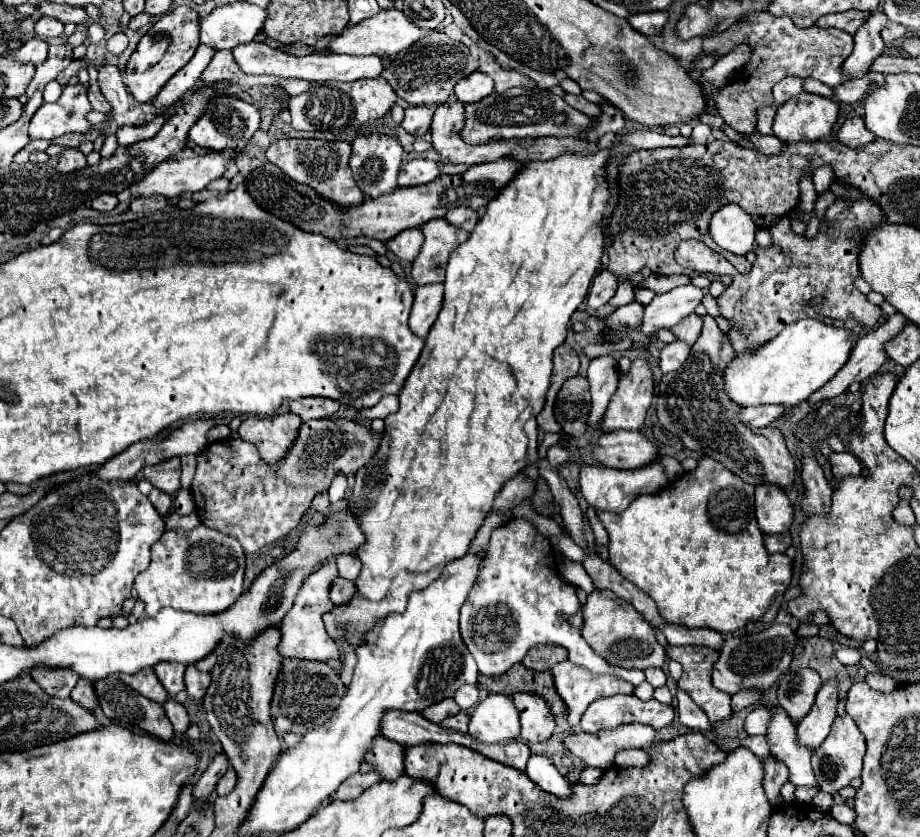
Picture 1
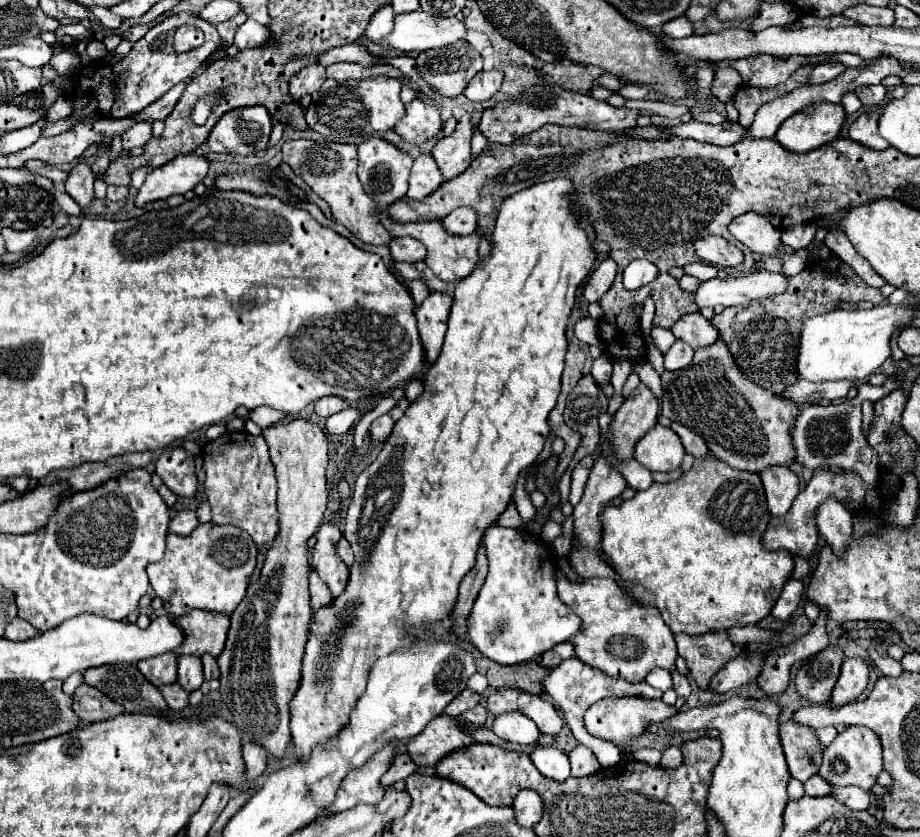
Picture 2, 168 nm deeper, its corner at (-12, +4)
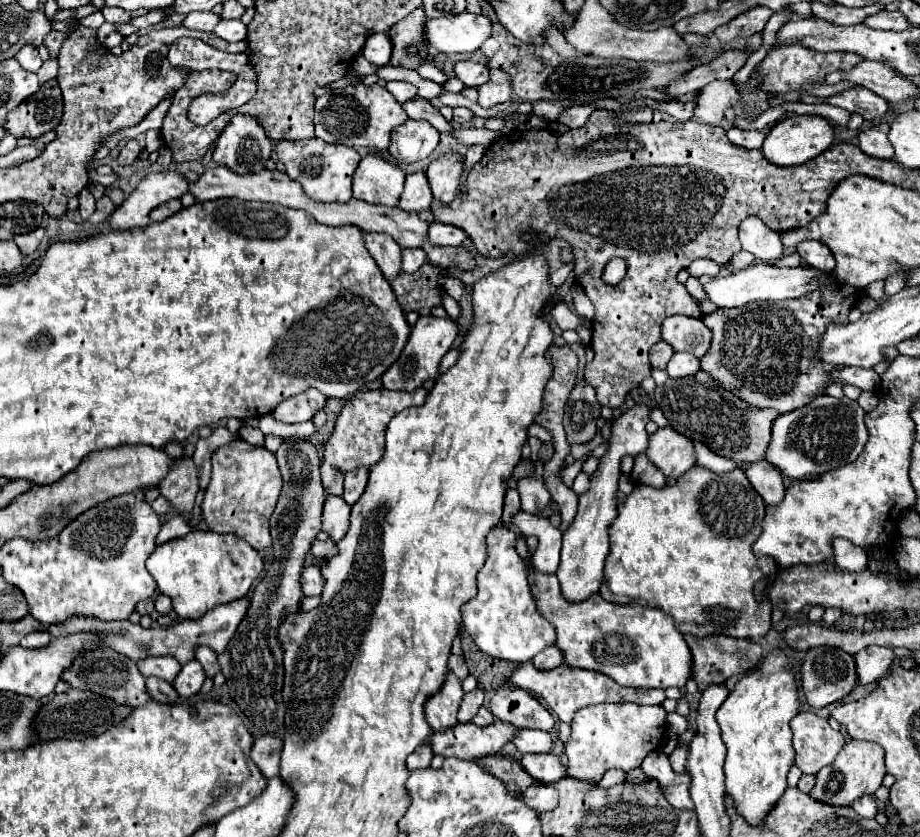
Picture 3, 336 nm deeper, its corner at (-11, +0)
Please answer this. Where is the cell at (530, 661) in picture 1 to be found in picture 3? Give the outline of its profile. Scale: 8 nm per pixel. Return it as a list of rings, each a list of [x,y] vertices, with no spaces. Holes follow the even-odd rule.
[[[550,646],[550,648],[542,650],[540,654],[536,654],[532,658],[532,664],[538,670],[552,670],[552,668],[558,668],[560,664],[564,664],[564,658],[562,658],[562,652],[556,646]]]

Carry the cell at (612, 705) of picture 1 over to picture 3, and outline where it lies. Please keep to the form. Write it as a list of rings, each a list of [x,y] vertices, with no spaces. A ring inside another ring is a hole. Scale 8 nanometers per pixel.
[[[632,702],[586,706],[578,710],[572,720],[572,734],[566,744],[568,776],[574,776],[578,780],[588,780],[588,782],[600,782],[604,772],[610,768],[620,768],[624,772],[630,772],[642,764],[646,754],[650,754],[660,746],[660,740],[664,736],[666,736],[666,710],[662,706],[642,706]]]

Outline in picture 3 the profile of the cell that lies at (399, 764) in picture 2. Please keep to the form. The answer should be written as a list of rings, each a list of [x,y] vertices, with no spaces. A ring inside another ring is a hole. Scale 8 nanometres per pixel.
[[[428,744],[418,746],[418,748],[408,756],[408,770],[414,772],[414,770],[420,770],[420,768],[428,768],[432,756],[434,756],[434,754],[432,754],[432,750],[430,750]]]

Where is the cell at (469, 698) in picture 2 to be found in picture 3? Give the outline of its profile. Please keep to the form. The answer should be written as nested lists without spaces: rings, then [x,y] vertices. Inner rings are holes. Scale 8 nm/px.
[[[476,688],[470,694],[464,694],[464,700],[462,700],[460,710],[458,710],[458,722],[470,722],[476,716],[482,702],[484,702],[484,690],[482,688]]]

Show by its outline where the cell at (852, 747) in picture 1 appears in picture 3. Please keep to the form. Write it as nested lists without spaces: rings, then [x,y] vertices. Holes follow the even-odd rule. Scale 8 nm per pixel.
[[[846,740],[842,748],[842,758],[836,758],[830,766],[822,768],[816,774],[816,786],[810,792],[812,798],[820,802],[828,802],[834,806],[850,806],[856,798],[864,794],[874,794],[884,778],[884,750],[876,742],[866,740]]]

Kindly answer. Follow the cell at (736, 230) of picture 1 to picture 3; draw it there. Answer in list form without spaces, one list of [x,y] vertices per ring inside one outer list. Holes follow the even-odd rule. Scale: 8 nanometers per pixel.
[[[746,218],[740,224],[740,244],[746,252],[754,254],[762,262],[776,262],[784,254],[784,246],[780,242],[780,234],[770,230],[760,218]]]

